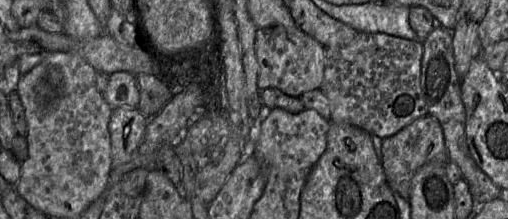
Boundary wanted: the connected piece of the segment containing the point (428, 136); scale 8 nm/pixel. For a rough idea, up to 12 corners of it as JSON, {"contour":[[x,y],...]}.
{"contour":[[425,115],[382,138],[394,194],[409,199],[428,162],[446,163],[439,121]]}

